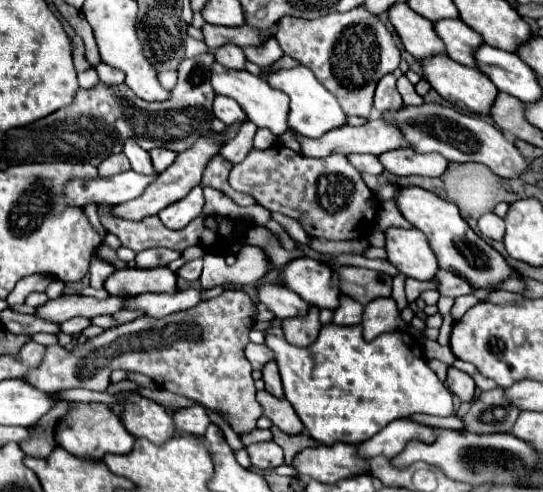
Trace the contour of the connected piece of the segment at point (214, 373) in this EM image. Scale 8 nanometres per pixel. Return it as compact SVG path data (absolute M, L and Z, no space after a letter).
M225 290L217 298L203 300L193 308L173 312L159 320L143 316L107 328L71 352L59 346L47 346L43 364L35 372L29 372L25 380L45 392L67 388L103 392L113 370L135 370L149 376L163 390L199 402L209 410L221 410L229 416L231 428L243 434L253 430L257 418L263 414L255 398L253 370L245 358L251 316L255 312L255 304L245 292Z

